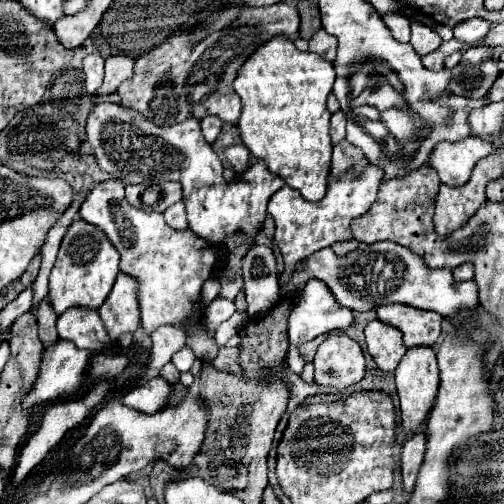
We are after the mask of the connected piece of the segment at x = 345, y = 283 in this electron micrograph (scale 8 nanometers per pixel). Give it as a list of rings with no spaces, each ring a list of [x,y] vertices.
[[[394,242],[360,246],[352,250],[346,258],[338,258],[332,248],[322,248],[320,252],[314,252],[304,266],[296,264],[296,274],[292,276],[290,284],[282,288],[282,296],[302,290],[310,278],[318,278],[328,284],[342,306],[360,312],[366,312],[380,304],[402,302],[420,310],[432,310],[442,316],[454,318],[464,310],[476,310],[480,306],[478,286],[474,280],[456,282],[450,270],[428,270],[420,256]]]

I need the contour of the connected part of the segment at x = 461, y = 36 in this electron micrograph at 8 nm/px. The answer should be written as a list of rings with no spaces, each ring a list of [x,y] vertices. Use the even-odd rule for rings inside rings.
[[[480,18],[464,20],[454,26],[454,38],[468,46],[476,46],[488,34],[488,28],[490,24],[486,20],[480,20]]]

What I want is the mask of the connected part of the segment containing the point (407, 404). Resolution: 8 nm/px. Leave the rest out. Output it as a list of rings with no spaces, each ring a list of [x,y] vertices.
[[[416,346],[410,348],[402,362],[396,368],[396,386],[398,386],[398,394],[400,394],[400,408],[402,408],[402,424],[404,430],[416,430],[424,420],[428,410],[434,404],[434,398],[438,392],[438,360],[436,360],[436,352],[430,346]]]

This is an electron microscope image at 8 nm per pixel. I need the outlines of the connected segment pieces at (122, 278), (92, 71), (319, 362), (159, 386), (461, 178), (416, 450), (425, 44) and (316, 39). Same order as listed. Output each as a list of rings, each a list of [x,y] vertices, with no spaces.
[[[124,272],[118,274],[108,300],[100,308],[100,318],[106,326],[108,336],[118,340],[124,332],[136,332],[140,326],[140,304],[136,296],[136,280],[126,276]]]
[[[98,52],[84,58],[84,74],[86,74],[86,90],[96,92],[104,76],[104,58]]]
[[[346,334],[328,336],[314,358],[314,382],[322,386],[348,388],[360,382],[366,374],[366,360],[360,344]]]
[[[152,378],[150,382],[134,388],[124,396],[124,404],[146,414],[154,414],[164,408],[170,394],[170,384],[164,378]]]
[[[468,136],[458,142],[442,140],[432,148],[428,164],[438,172],[444,184],[462,186],[470,178],[474,164],[494,150],[496,148],[490,142],[476,136]]]
[[[418,432],[414,434],[402,450],[402,478],[404,478],[404,490],[412,492],[416,486],[416,478],[420,472],[420,466],[424,462],[426,452],[426,434]]]
[[[414,20],[410,22],[410,26],[412,26],[410,44],[414,46],[414,50],[416,50],[420,56],[426,56],[426,54],[434,52],[434,50],[442,44],[440,36],[438,36],[432,28],[428,28],[428,26],[420,24],[420,22],[414,22]]]
[[[324,28],[316,30],[314,36],[312,36],[310,42],[308,42],[308,50],[314,52],[314,54],[318,54],[320,58],[324,58],[324,60],[328,60],[328,62],[334,60],[334,56],[336,56],[336,46],[338,46],[336,38],[334,38],[332,34],[328,34]]]

